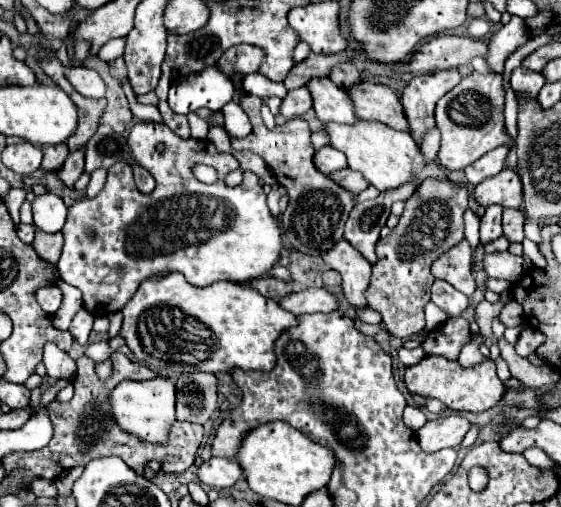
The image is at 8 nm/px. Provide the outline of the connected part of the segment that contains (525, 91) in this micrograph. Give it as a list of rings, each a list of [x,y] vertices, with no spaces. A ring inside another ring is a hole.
[[[516,67],[510,79],[510,85],[518,99],[536,99],[538,91],[544,85],[544,77],[540,73],[528,71],[526,67]]]

